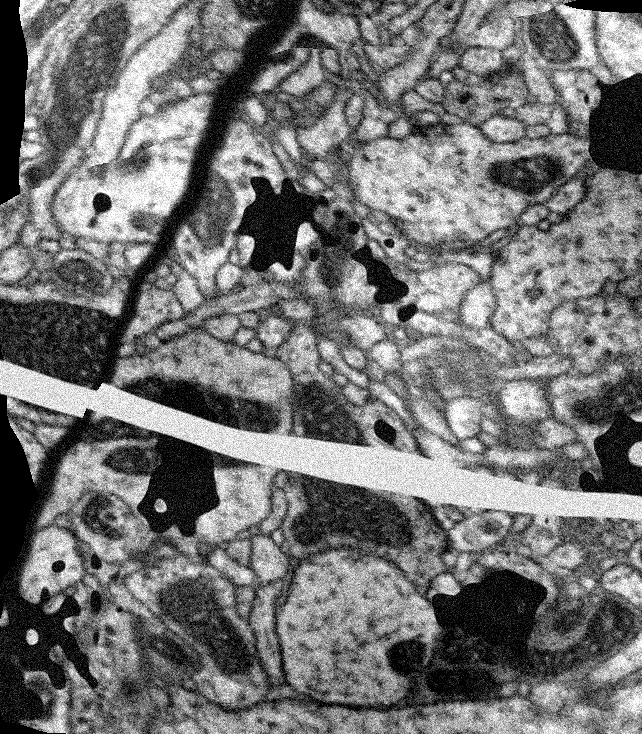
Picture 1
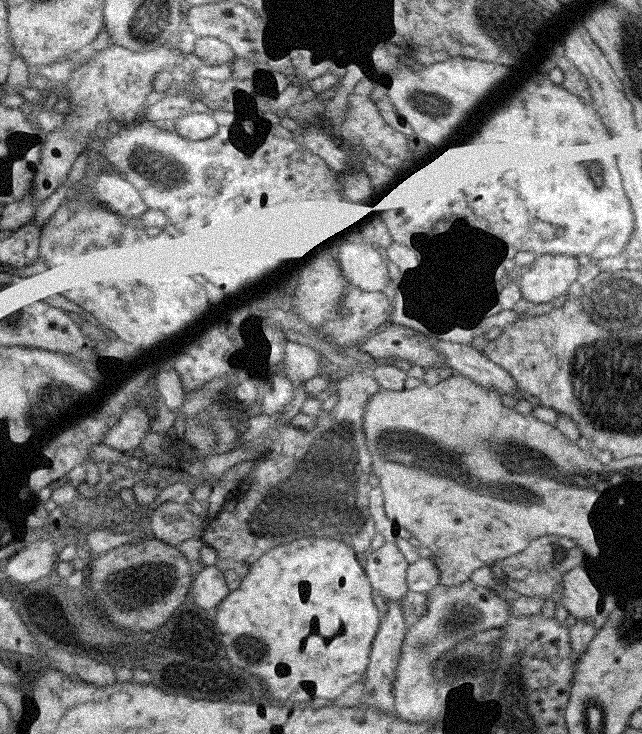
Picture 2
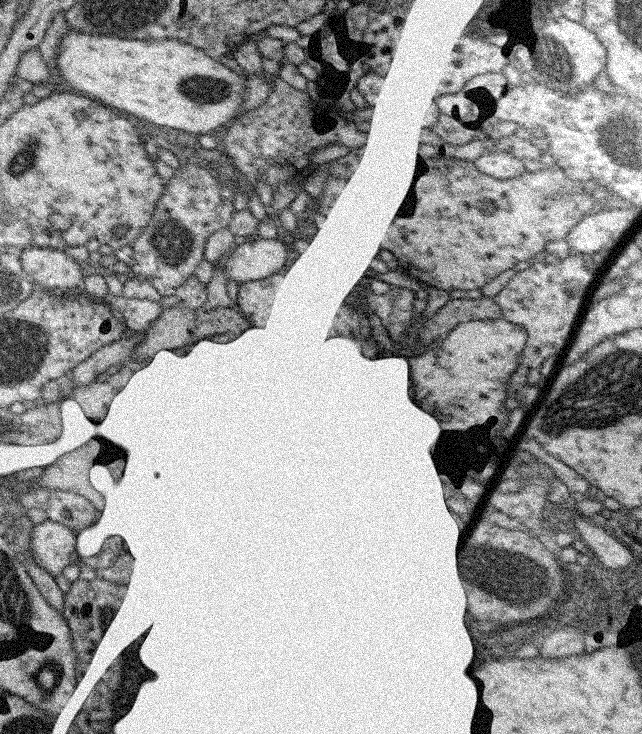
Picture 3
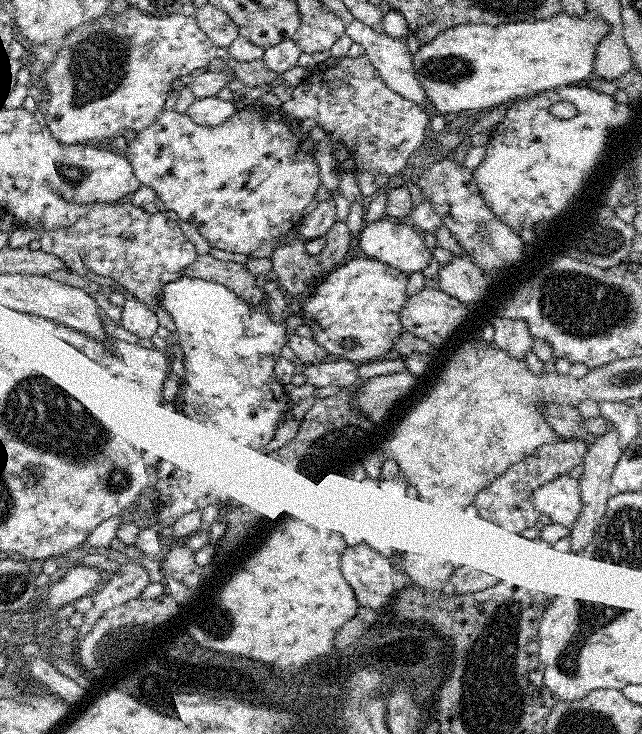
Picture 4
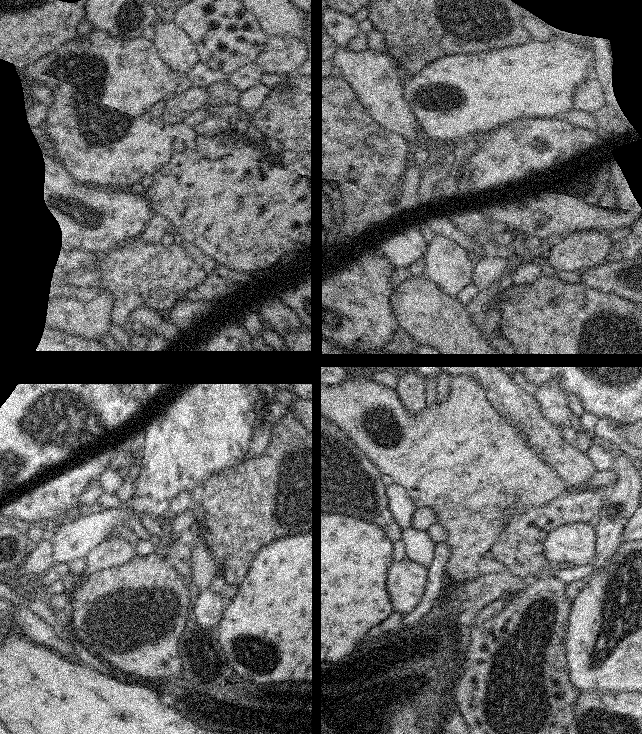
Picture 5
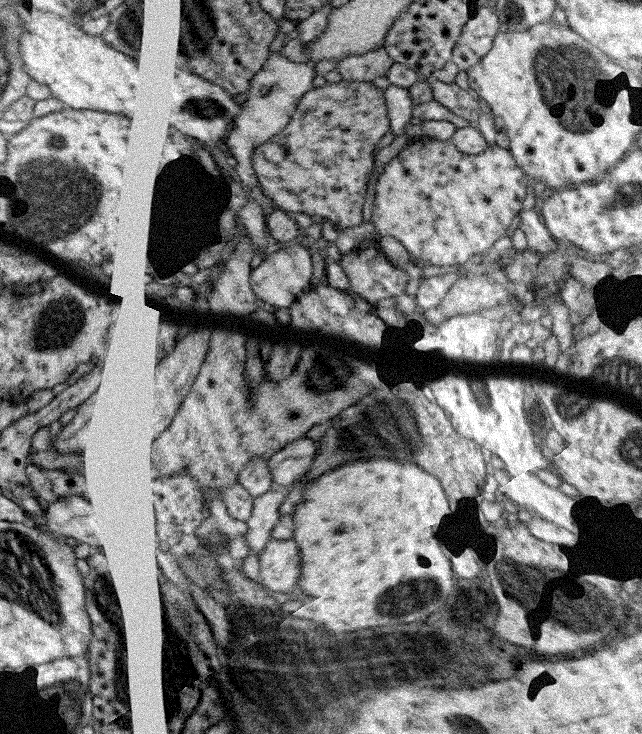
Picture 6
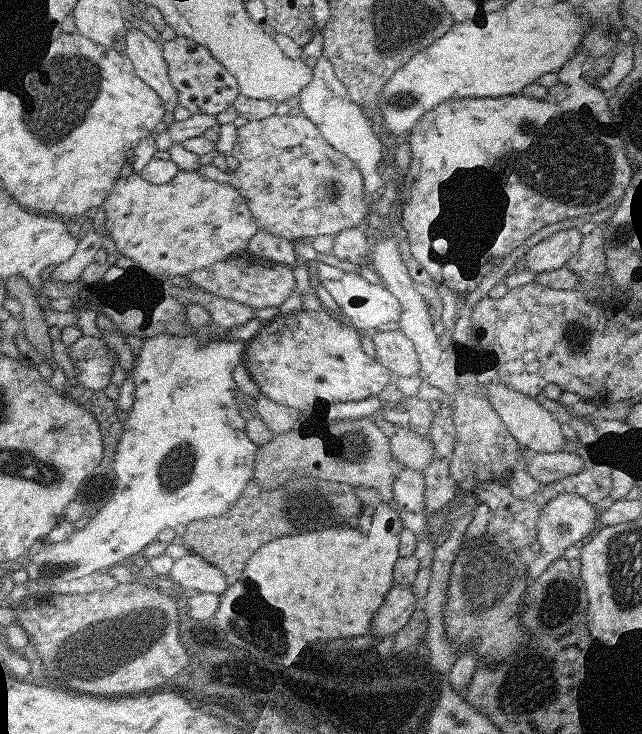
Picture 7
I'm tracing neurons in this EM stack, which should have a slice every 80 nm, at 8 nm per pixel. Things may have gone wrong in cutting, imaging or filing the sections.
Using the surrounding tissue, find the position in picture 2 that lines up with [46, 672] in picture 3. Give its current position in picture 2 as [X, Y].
[591, 700]

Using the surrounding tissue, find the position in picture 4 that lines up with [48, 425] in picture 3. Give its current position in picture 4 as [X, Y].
[552, 382]

